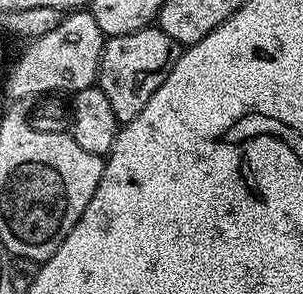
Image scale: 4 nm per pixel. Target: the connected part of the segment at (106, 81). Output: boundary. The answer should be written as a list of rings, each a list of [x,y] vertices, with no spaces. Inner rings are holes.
[[[154,24],[131,34],[105,39],[96,84],[102,89],[104,96],[108,96],[108,104],[112,104],[112,112],[118,117],[119,123],[131,122],[144,108],[144,104],[148,104],[152,92],[156,92],[156,88],[164,84],[179,53],[180,44]]]

